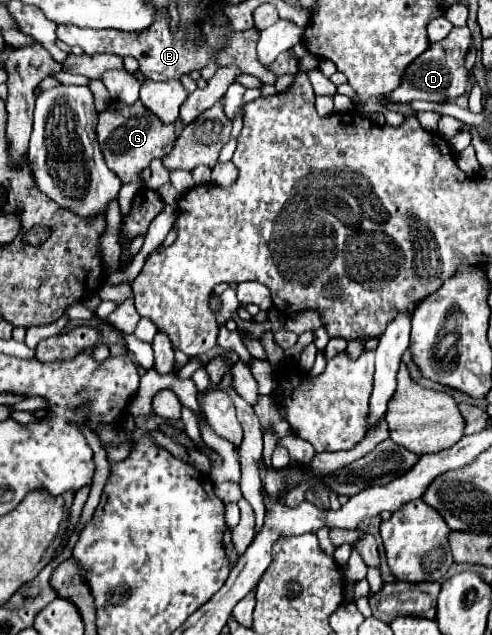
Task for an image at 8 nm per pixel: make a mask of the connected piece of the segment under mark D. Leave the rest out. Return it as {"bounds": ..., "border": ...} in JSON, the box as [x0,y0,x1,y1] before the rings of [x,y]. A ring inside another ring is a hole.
{"bounds":[389,27,471,103],"border":[[[453,27],[453,31],[439,43],[431,43],[429,49],[419,55],[405,71],[401,85],[389,95],[389,101],[393,103],[409,103],[415,99],[423,99],[423,101],[447,101],[447,99],[455,99],[467,93],[467,89],[471,87],[469,83],[469,71],[465,67],[465,55],[471,47],[471,35],[467,27]]]}

